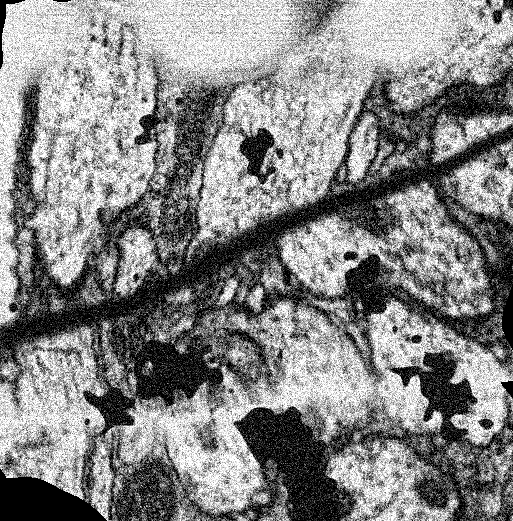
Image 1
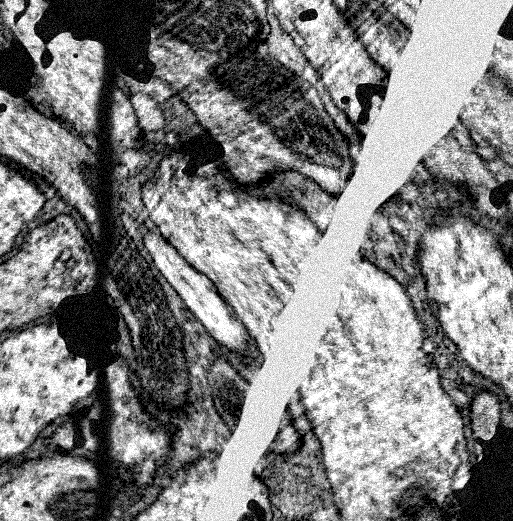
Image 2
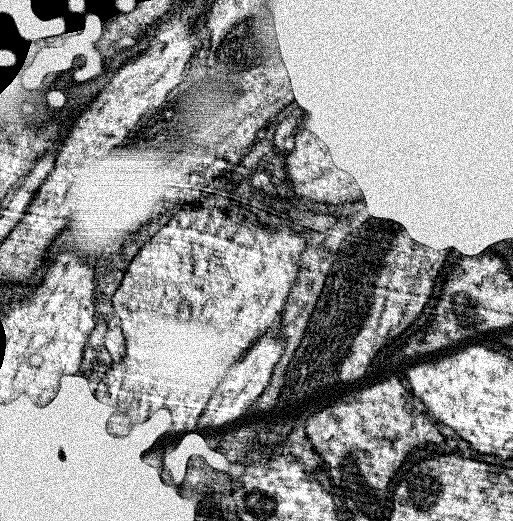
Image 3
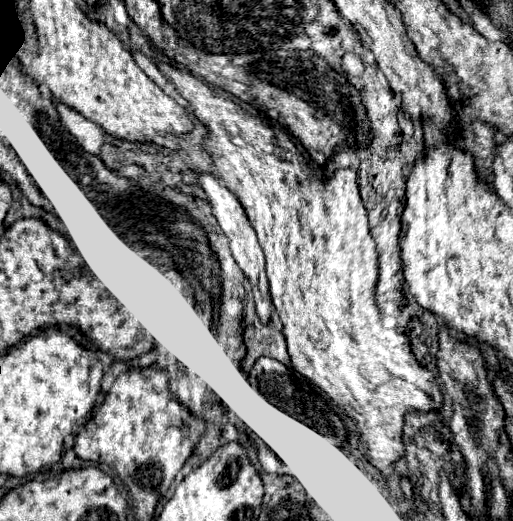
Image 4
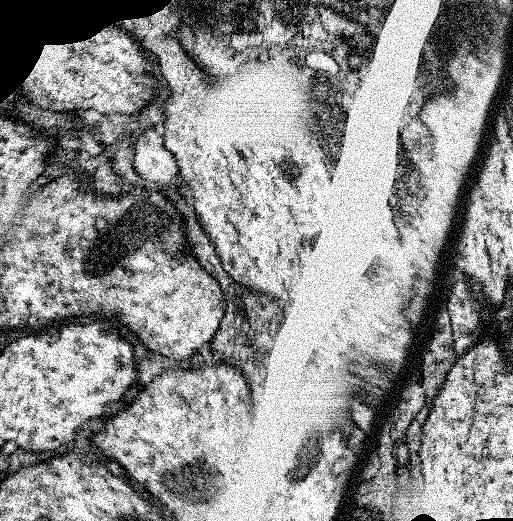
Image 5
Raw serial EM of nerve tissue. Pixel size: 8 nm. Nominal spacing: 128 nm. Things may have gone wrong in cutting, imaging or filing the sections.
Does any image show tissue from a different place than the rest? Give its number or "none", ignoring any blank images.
none

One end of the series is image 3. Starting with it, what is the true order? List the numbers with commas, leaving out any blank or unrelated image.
3, 2, 4, 5, 1

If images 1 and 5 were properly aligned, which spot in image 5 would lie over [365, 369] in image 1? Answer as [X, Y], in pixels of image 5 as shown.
[153, 402]

